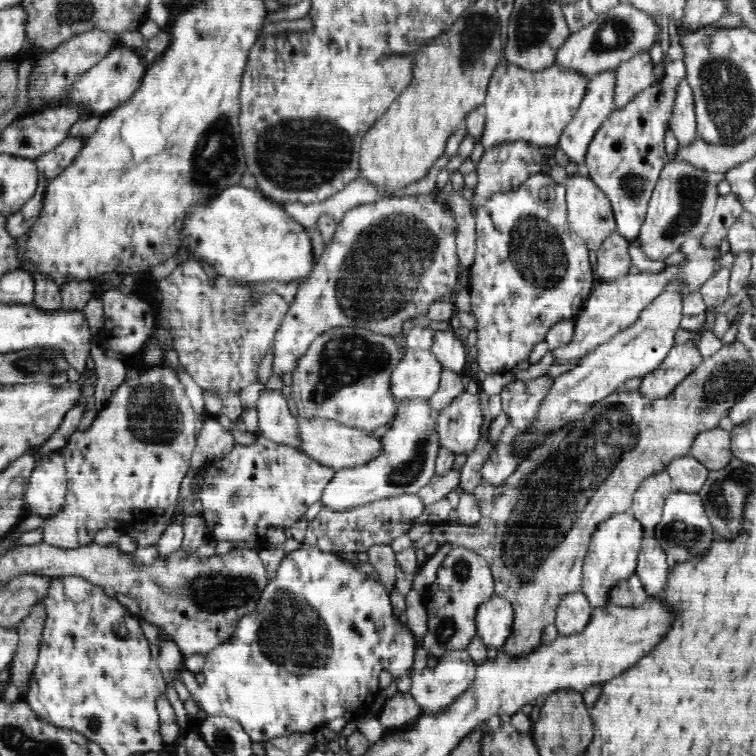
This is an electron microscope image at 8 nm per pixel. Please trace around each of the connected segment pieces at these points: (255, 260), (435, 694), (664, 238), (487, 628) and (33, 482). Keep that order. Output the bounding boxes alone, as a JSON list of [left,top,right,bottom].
[[184,185,312,282],[409,649,477,714],[636,159,719,260],[475,593,514,651],[25,452,67,520]]

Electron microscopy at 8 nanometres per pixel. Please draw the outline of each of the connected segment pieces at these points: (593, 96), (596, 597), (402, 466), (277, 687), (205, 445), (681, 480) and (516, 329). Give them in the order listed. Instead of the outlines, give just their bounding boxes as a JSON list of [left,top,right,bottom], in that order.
[[558,70,615,165],[581,508,645,608],[321,398,440,511],[180,543,417,742],[188,415,234,470],[666,454,709,493],[469,170,594,374]]

